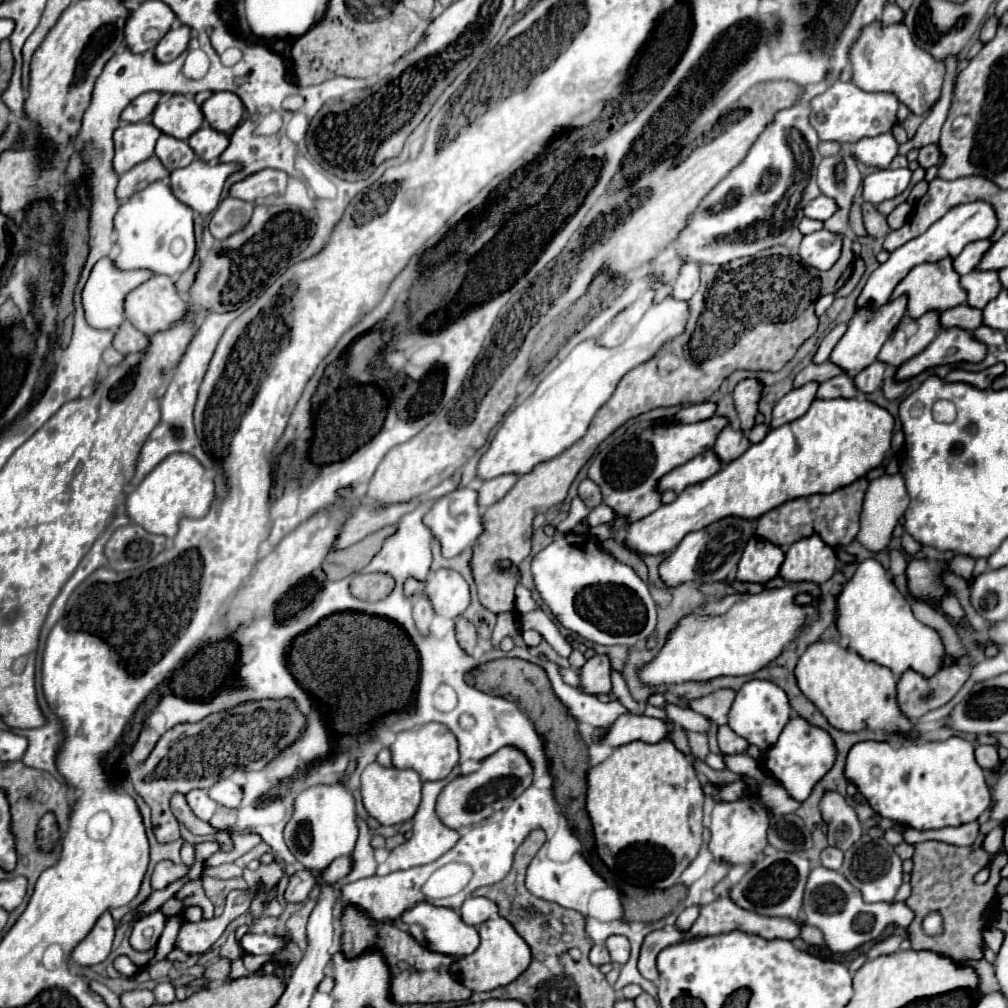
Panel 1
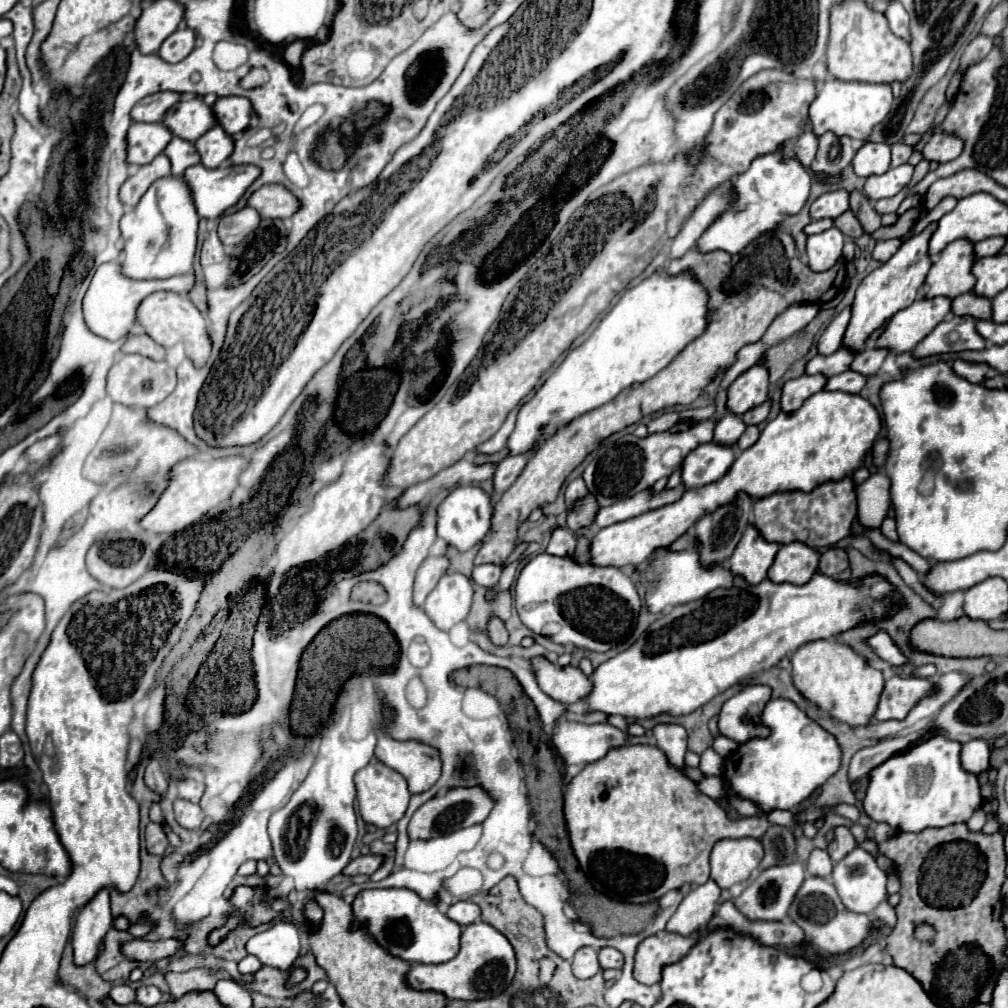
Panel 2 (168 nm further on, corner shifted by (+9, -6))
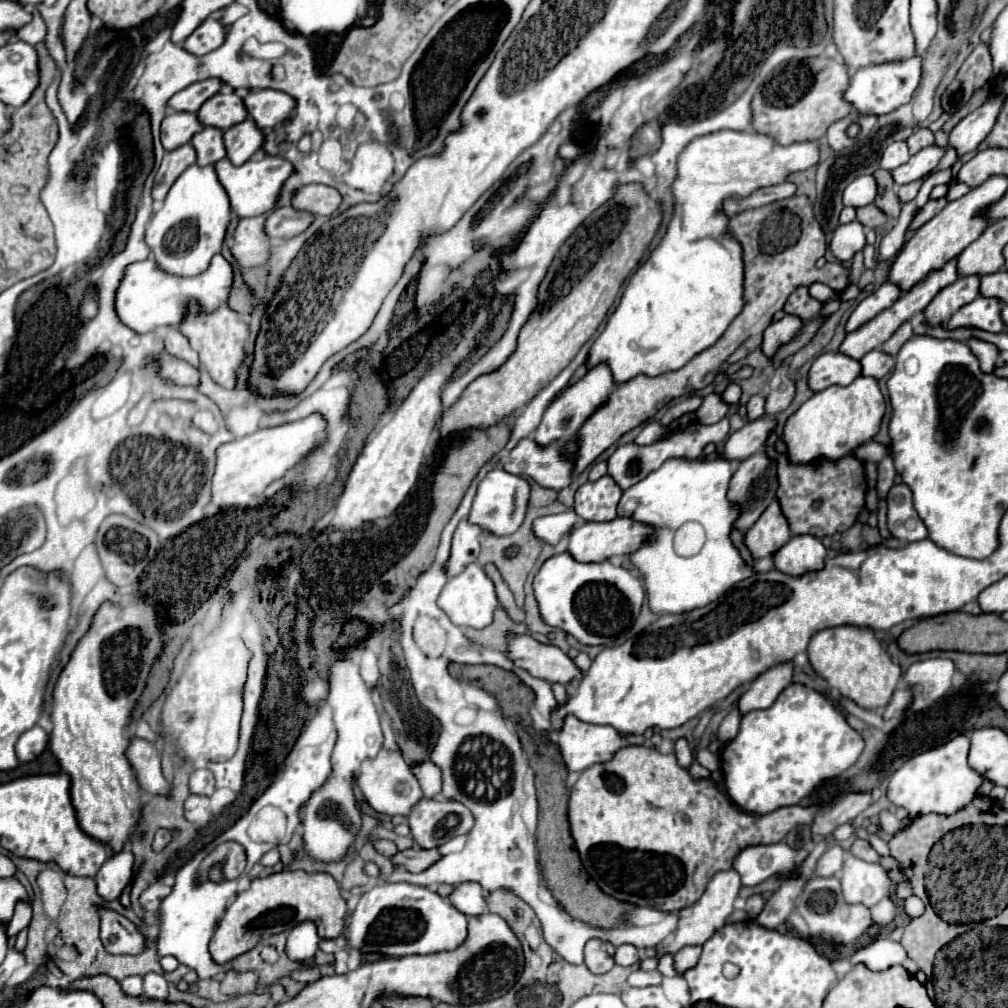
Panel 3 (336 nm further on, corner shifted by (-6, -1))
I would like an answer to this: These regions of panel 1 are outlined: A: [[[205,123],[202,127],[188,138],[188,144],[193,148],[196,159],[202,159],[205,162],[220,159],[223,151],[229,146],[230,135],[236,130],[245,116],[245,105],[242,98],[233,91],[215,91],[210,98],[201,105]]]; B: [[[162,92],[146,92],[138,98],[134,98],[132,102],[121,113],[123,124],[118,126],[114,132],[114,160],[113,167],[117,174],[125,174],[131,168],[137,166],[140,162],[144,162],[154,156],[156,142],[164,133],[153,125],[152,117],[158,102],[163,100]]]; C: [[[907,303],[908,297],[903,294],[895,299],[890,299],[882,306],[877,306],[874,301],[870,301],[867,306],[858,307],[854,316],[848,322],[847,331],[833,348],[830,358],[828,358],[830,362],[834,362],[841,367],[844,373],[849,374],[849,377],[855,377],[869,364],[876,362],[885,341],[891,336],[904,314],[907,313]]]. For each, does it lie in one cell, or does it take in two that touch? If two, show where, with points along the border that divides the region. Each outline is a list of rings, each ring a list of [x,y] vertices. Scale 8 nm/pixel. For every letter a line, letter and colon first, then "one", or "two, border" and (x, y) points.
A: two, border (205, 123), (219, 131), (230, 134)
B: two, border (151, 119), (137, 121), (123, 122)
C: one

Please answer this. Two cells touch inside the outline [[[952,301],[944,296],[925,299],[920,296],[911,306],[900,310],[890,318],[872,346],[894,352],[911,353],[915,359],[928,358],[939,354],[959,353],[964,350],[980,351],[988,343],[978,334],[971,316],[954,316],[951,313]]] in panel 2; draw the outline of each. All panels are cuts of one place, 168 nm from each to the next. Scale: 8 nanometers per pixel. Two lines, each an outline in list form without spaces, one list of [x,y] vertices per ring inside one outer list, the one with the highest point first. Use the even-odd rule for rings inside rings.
[[[920,296],[911,306],[890,318],[872,346],[894,352],[911,353],[925,336],[951,313],[952,301],[944,296],[925,299]]]
[[[950,313],[911,350],[911,355],[915,359],[921,359],[964,350],[980,351],[987,345],[978,334],[971,316],[954,316]]]

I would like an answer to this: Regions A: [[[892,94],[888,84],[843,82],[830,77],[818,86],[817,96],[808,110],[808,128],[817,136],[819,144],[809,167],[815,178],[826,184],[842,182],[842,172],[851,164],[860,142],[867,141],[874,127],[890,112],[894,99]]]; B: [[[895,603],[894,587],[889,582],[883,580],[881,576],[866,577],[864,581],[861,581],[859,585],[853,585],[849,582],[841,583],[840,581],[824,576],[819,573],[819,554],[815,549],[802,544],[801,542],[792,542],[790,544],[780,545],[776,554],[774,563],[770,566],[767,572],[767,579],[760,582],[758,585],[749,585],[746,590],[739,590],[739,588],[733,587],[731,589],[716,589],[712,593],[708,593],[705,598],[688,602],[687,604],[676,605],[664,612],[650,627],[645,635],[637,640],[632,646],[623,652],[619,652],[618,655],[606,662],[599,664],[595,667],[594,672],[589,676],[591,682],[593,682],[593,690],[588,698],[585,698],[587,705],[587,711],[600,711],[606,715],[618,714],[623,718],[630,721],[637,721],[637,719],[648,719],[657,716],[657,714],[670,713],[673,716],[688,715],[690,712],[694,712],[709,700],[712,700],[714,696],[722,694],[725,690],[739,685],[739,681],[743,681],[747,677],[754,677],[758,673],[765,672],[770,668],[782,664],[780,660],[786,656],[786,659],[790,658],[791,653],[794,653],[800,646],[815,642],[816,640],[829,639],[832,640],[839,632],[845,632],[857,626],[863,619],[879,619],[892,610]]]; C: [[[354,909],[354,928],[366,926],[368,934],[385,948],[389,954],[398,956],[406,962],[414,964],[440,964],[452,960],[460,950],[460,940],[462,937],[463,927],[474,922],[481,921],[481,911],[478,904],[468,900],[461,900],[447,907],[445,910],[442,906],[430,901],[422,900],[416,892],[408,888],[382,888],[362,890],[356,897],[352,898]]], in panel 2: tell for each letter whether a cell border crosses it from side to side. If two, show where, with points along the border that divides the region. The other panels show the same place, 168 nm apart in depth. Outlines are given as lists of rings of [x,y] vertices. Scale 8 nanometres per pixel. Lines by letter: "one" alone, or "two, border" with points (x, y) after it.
A: two, border (817, 137), (826, 131), (831, 131), (839, 136), (847, 135), (859, 142)
B: two, border (818, 571), (806, 583), (801, 584), (790, 582), (776, 583), (769, 578), (767, 579)
C: two, border (445, 910), (444, 912), (462, 927)

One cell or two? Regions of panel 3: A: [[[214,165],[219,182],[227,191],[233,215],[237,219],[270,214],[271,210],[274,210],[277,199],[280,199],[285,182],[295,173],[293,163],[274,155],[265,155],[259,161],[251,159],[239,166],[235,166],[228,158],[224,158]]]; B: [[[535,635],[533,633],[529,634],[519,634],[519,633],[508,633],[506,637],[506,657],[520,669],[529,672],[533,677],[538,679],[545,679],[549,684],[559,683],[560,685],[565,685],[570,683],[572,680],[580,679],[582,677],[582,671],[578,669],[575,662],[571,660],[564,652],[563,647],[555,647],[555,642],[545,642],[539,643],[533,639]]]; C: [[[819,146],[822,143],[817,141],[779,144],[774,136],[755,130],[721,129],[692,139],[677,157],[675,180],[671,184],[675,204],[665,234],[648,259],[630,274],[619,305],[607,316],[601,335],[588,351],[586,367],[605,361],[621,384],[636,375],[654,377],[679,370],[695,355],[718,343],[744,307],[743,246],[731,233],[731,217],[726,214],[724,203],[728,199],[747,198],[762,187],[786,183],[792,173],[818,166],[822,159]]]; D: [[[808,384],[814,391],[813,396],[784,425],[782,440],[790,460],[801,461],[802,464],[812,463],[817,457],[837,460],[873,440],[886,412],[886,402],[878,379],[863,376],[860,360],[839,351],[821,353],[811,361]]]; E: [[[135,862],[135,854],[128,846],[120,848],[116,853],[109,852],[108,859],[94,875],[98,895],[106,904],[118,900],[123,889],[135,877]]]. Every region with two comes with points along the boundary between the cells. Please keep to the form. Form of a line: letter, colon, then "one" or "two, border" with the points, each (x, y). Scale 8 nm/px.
A: one
B: one
C: one
D: two, border (861, 374), (848, 384), (832, 384), (827, 388), (814, 392)
E: one

